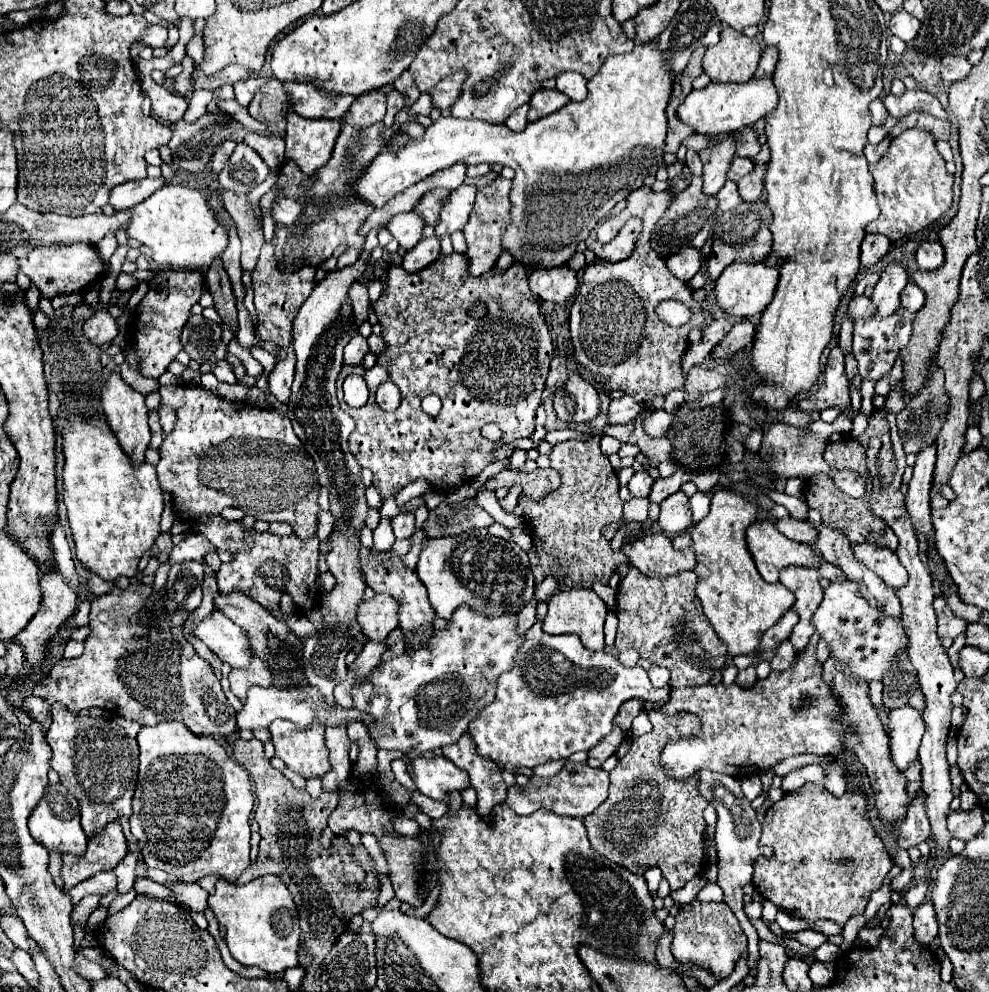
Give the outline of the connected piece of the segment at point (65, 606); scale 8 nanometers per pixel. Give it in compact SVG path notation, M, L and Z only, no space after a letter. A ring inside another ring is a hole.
M58 568L48 570L48 572L44 572L44 574L40 576L40 588L42 588L42 604L40 604L38 612L36 612L34 618L28 622L28 626L12 640L12 642L16 642L18 646L24 648L24 660L30 662L32 666L40 664L40 662L46 658L46 654L48 654L48 644L50 644L52 636L62 628L62 624L64 624L68 618L74 616L74 612L76 612L76 600L78 600L76 592L64 582L64 578L62 578L62 574L58 572Z

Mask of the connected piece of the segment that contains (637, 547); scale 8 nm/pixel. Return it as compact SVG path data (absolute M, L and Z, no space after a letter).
M666 534L636 538L624 546L624 554L630 558L632 566L652 578L668 578L676 572L692 570L696 566L694 550L674 550Z

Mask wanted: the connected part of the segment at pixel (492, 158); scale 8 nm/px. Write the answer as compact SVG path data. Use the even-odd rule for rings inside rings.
M656 42L654 44L640 44L640 46L634 46L634 50L630 54L620 54L620 56L608 56L608 60L604 60L602 68L598 70L598 74L594 78L588 80L588 96L586 100L582 102L570 102L566 104L564 108L556 110L554 114L546 116L546 118L540 118L536 122L530 122L526 126L526 130L522 132L512 132L510 128L506 128L504 124L490 124L490 122L484 122L484 120L456 120L456 118L438 118L430 128L424 130L424 136L420 140L410 140L406 146L398 148L398 150L382 150L368 166L366 170L362 172L362 176L352 184L352 196L374 206L374 208L382 208L392 196L404 192L406 188L410 188L412 184L428 178L430 174L434 174L436 170L444 170L444 168L450 168L452 164L456 162L464 162L464 164L480 164L480 162L486 162L486 164L494 164L494 162L500 162L502 166L510 166L514 168L516 176L512 180L512 190L510 190L510 224L506 226L504 234L502 234L502 250L504 252L510 252L514 262L516 264L522 264L522 266L530 266L530 268L556 268L556 266L564 266L576 252L576 246L580 242L584 242L590 234L590 230L596 226L596 220L600 218L606 218L610 214L610 210L614 208L616 202L620 200L626 200L626 196L640 188L644 184L644 178L650 176L650 174L656 174L656 170L660 168L662 164L662 144L664 144L664 136L666 136L666 116L664 116L664 106L668 104L670 100L670 94L672 94L672 78L670 78L670 66L664 64L664 58L660 54L656 54ZM584 174L596 174L596 188L540 188L544 184L542 178L552 178L552 180L564 180L564 178L574 178L574 176L584 176Z

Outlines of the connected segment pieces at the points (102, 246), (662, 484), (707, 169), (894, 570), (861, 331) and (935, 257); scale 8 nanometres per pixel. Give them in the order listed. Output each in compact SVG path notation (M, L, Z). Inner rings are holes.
M110 232L110 234L106 234L98 244L96 244L96 250L98 250L98 254L102 254L102 258L108 262L110 260L110 256L112 256L112 252L118 248L118 242L116 242L116 236Z
M684 468L676 470L670 478L658 478L658 480L654 482L654 486L652 486L652 492L650 492L648 500L660 504L660 502L666 500L670 494L678 492L680 486L682 486L684 482L688 482L688 480L690 480L690 472L684 470Z
M724 140L700 154L702 164L704 164L704 174L702 174L702 192L706 196L714 196L726 182L726 172L730 168L732 156L734 154L734 142Z
M856 544L852 550L856 560L862 562L866 568L870 568L878 578L882 578L886 586L898 590L908 582L908 574L900 564L896 552L874 544Z
M896 312L894 316L888 318L860 318L854 322L854 344L852 352L858 362L858 374L868 380L880 380L886 372L892 370L898 352L908 344L912 332L912 320L904 312Z
M924 242L924 244L920 244L916 260L918 260L920 270L936 270L938 266L942 266L944 250L942 250L940 242Z

